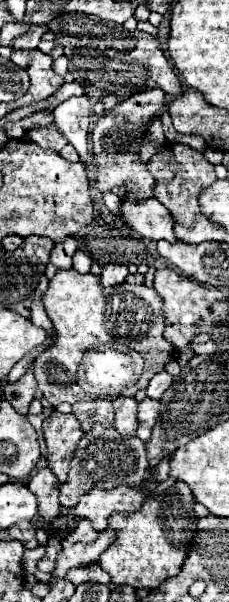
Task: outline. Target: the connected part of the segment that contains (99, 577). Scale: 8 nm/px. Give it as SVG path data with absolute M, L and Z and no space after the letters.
M94 562L92 566L78 566L76 570L68 570L68 580L72 580L75 586L82 584L82 582L92 583L111 583L110 576L104 572L98 562Z

